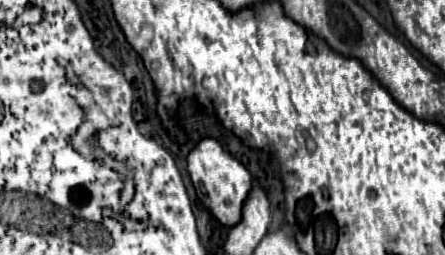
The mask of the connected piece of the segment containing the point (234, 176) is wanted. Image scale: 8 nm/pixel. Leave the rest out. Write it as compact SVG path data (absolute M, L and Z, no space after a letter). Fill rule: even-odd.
M202 138L188 152L186 164L188 164L188 172L190 172L190 178L192 178L192 184L196 188L200 202L216 216L220 224L224 226L238 224L242 216L242 204L252 186L252 176L240 164L240 160L236 160L230 152L226 152L224 146L216 138Z

